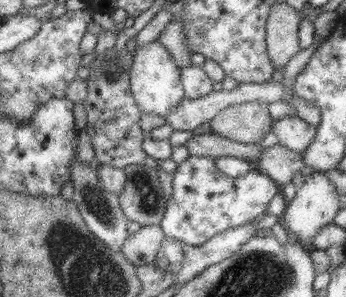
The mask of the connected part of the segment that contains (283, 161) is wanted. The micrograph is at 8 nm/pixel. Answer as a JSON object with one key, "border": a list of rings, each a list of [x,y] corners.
{"border":[[[276,143],[261,151],[259,171],[266,175],[274,187],[283,187],[296,172],[305,166],[301,153],[288,150]]]}

